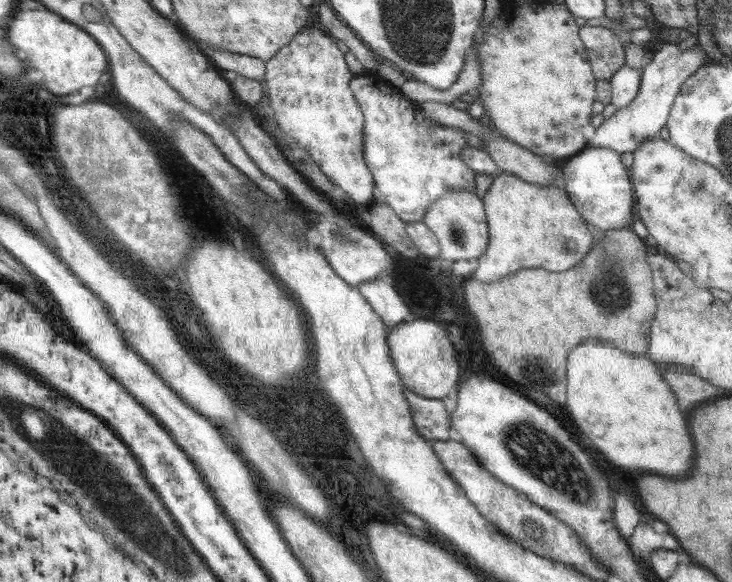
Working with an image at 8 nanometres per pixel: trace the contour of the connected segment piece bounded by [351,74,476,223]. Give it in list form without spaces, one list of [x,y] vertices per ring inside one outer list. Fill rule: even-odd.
[[[376,74],[371,77],[354,76],[352,93],[360,100],[360,110],[368,120],[364,120],[363,156],[368,156],[368,168],[375,179],[376,201],[387,204],[404,222],[420,222],[431,204],[446,191],[474,191],[474,172],[464,161],[461,152],[468,146],[464,133],[458,128],[440,125],[426,118],[419,104],[408,100],[401,94],[401,89],[384,84]]]

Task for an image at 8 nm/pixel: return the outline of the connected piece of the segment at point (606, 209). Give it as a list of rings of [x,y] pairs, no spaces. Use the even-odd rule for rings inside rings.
[[[588,147],[566,162],[562,170],[562,188],[568,192],[584,219],[606,232],[630,226],[634,220],[635,192],[632,192],[630,177],[620,162],[619,152],[604,147]]]

